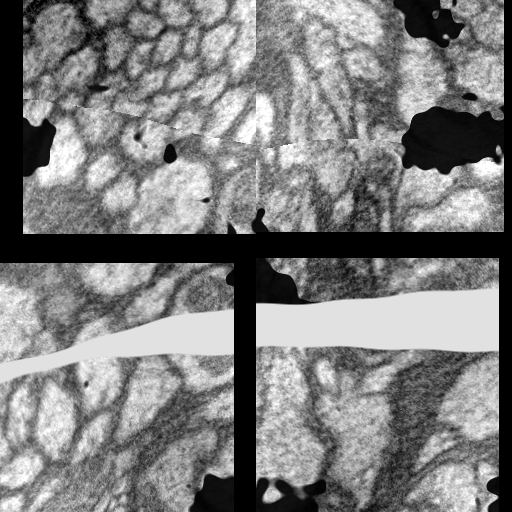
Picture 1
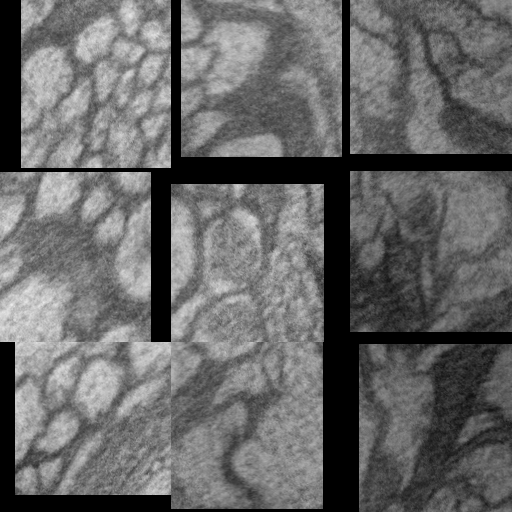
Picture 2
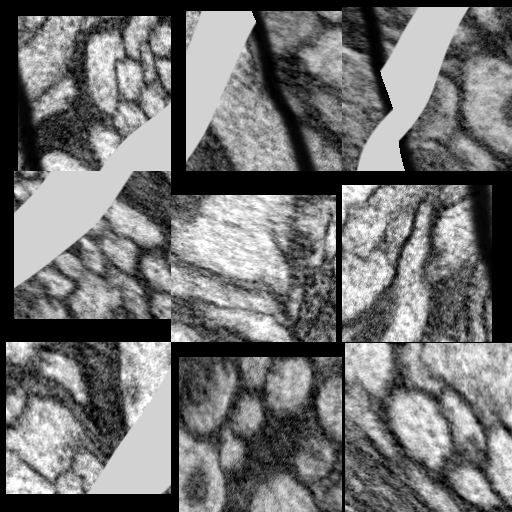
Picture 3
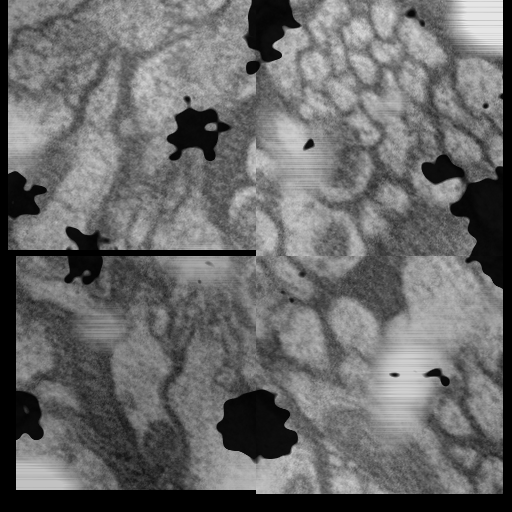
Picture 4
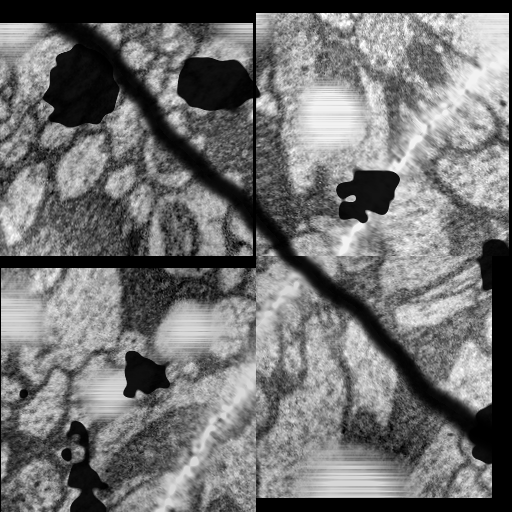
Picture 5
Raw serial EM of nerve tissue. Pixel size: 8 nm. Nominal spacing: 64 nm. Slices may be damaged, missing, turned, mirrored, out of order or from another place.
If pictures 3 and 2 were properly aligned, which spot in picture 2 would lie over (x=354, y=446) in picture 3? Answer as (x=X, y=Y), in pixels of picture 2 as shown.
(x=146, y=416)

